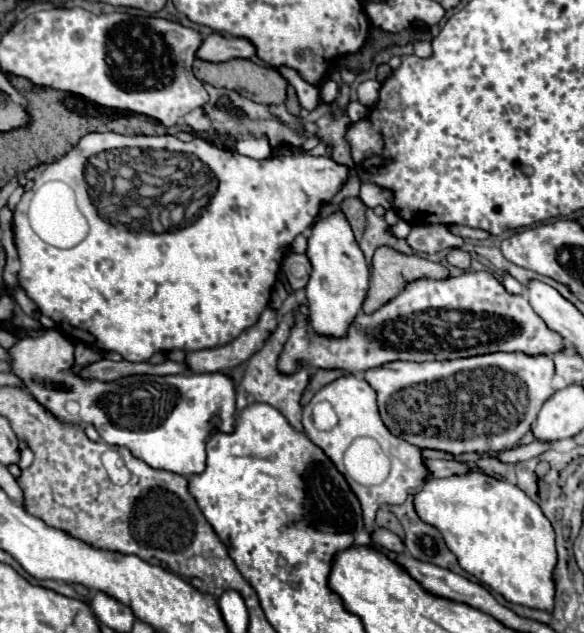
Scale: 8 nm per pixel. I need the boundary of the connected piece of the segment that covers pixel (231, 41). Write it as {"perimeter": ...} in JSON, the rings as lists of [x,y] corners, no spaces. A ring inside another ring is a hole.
{"perimeter":[[[210,33],[202,39],[196,57],[210,61],[210,63],[222,63],[222,61],[230,61],[234,57],[242,57],[248,59],[256,53],[254,45],[246,39],[240,37],[224,37],[220,33]]]}

